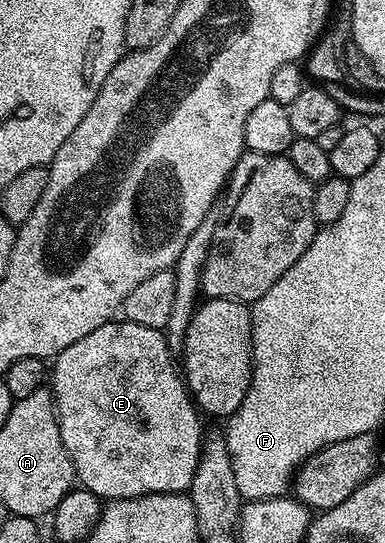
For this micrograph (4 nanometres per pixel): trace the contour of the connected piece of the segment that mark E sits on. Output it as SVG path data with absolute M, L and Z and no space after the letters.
M113 319L102 323L102 327L90 331L90 335L78 339L78 343L70 343L70 347L66 347L66 351L62 351L54 358L50 365L50 388L52 400L56 403L56 418L62 435L62 447L66 447L66 455L70 455L70 463L76 472L76 481L95 497L110 502L134 499L151 493L184 493L191 490L194 471L198 467L200 458L200 449L204 445L206 429L200 426L201 414L189 394L187 384L178 368L177 358L168 345L163 328L134 323L127 319Z

